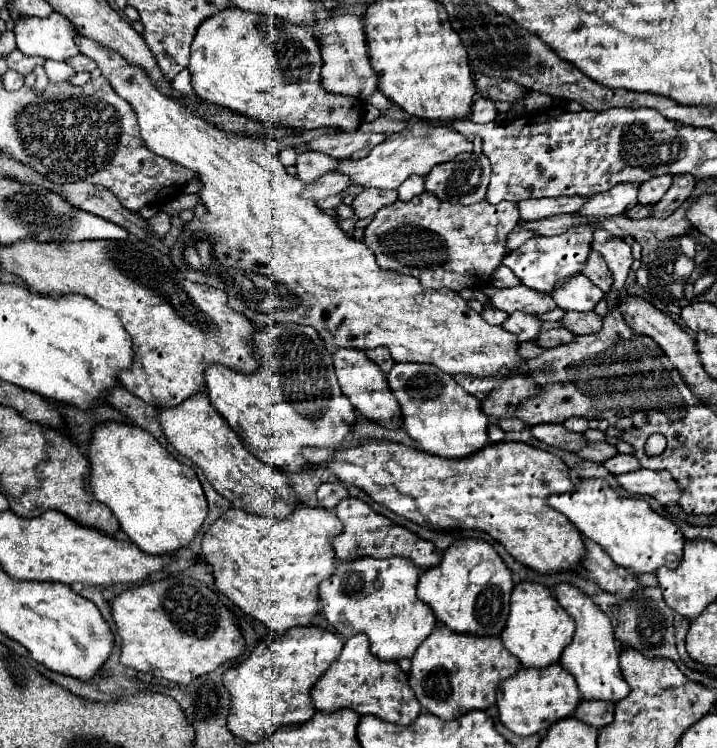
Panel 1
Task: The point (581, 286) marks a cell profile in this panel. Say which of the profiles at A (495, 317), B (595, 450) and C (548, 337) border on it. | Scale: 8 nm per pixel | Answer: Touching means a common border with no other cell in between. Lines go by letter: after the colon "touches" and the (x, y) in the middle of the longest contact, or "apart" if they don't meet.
A: apart
B: apart
C: apart

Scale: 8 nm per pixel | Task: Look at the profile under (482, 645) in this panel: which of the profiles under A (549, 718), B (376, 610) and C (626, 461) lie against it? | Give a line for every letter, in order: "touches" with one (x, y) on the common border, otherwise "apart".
A: touches (504, 681)
B: touches (424, 639)
C: apart

